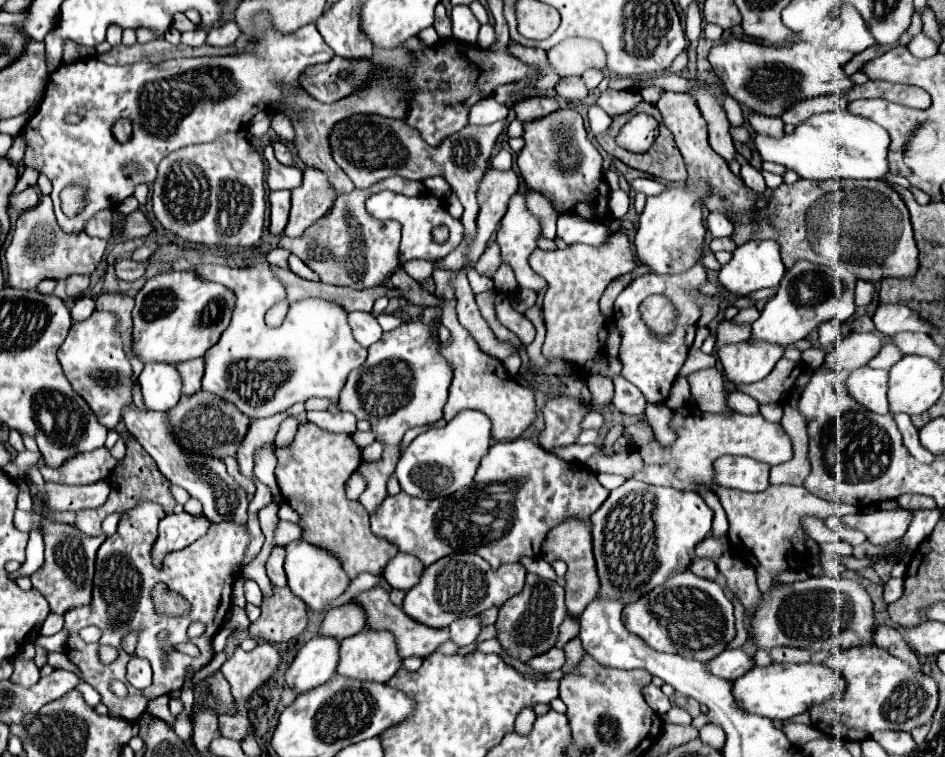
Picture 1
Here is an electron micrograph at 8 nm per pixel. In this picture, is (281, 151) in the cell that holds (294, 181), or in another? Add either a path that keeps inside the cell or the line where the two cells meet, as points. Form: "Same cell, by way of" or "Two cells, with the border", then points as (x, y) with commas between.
Two cells, with the border (276, 157), (276, 159), (280, 163), (282, 163), (282, 165), (293, 166)

